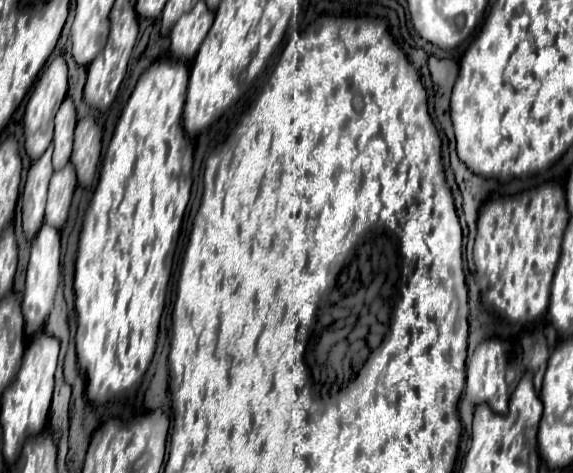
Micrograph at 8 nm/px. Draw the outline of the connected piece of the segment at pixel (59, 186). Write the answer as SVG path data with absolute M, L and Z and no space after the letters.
M71 164L53 172L51 184L49 184L47 208L45 208L45 224L55 226L57 230L65 224L75 184L77 184L77 178L75 178L75 168Z

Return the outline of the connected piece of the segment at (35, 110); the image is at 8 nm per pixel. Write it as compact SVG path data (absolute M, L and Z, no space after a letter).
M55 56L45 64L43 72L39 74L37 82L33 84L31 96L29 96L27 106L25 106L25 118L23 118L25 150L27 150L31 160L37 160L47 150L47 146L53 138L53 118L55 118L53 112L57 112L65 94L67 94L67 64L65 64L63 56Z

